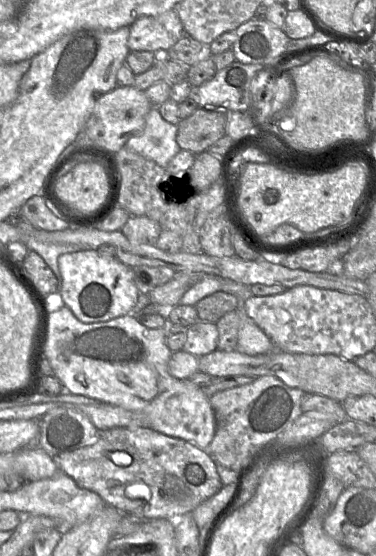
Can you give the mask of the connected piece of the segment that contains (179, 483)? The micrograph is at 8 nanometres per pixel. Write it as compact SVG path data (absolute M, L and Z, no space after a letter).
M149 427L112 428L100 431L94 443L53 456L59 471L70 476L82 488L98 494L106 505L123 514L144 519L176 520L191 513L198 505L215 495L222 487L214 459L208 449L201 449L180 438L167 436Z

